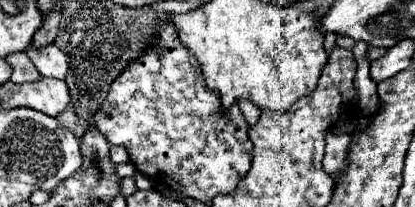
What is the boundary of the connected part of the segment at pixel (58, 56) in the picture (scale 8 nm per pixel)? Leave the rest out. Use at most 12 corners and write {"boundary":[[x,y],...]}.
{"boundary":[[57,45],[27,49],[43,77],[65,79],[67,57]]}

